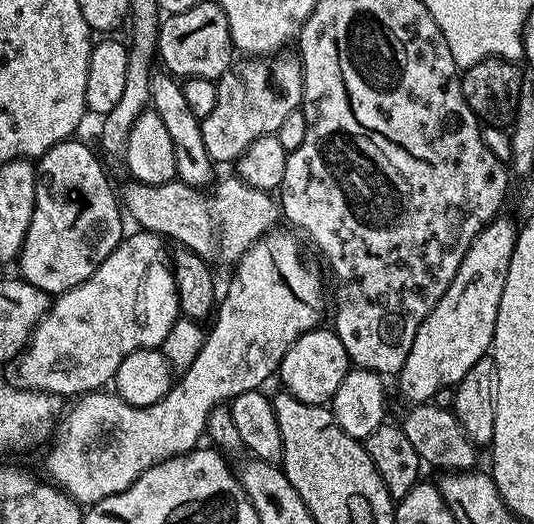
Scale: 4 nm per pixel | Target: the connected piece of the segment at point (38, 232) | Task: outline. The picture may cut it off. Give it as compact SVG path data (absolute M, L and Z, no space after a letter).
M67 139L56 143L36 161L36 203L32 211L32 223L28 223L28 235L22 244L20 277L51 295L66 293L72 287L84 283L84 279L92 276L96 267L100 267L100 263L104 263L108 255L112 255L112 251L124 236L124 213L120 208L116 189L110 186L97 155L84 142L78 140Z

